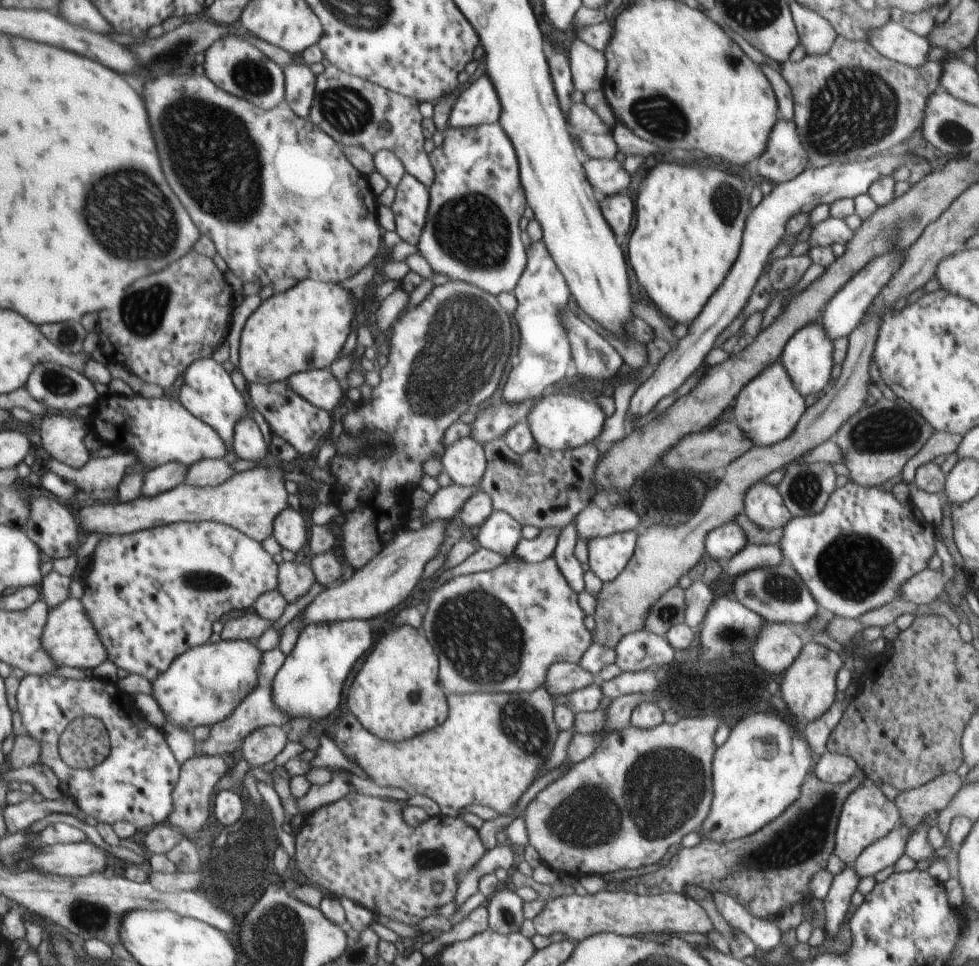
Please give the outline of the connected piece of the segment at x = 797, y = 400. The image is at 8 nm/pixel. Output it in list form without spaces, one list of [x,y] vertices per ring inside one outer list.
[[[780,360],[766,367],[738,393],[732,404],[734,421],[752,440],[763,447],[787,439],[806,410],[805,398],[798,392]]]

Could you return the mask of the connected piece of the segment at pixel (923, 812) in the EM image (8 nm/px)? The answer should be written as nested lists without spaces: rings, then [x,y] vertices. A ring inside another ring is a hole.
[[[955,770],[943,773],[915,789],[899,792],[895,798],[902,825],[913,830],[930,812],[939,812],[949,805],[961,789],[963,779]]]

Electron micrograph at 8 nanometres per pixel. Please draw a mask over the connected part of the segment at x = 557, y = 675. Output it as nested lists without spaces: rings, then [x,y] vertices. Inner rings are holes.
[[[554,663],[549,666],[544,688],[551,694],[567,695],[599,682],[599,676],[593,675],[580,663]]]

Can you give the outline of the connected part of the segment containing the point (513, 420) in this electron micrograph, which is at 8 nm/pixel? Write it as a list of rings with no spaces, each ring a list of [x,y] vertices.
[[[537,397],[530,401],[524,401],[519,405],[506,404],[504,402],[490,406],[484,410],[479,418],[472,419],[472,438],[483,444],[486,441],[502,438],[503,434],[514,424],[524,422],[527,412],[533,404],[543,397]]]

